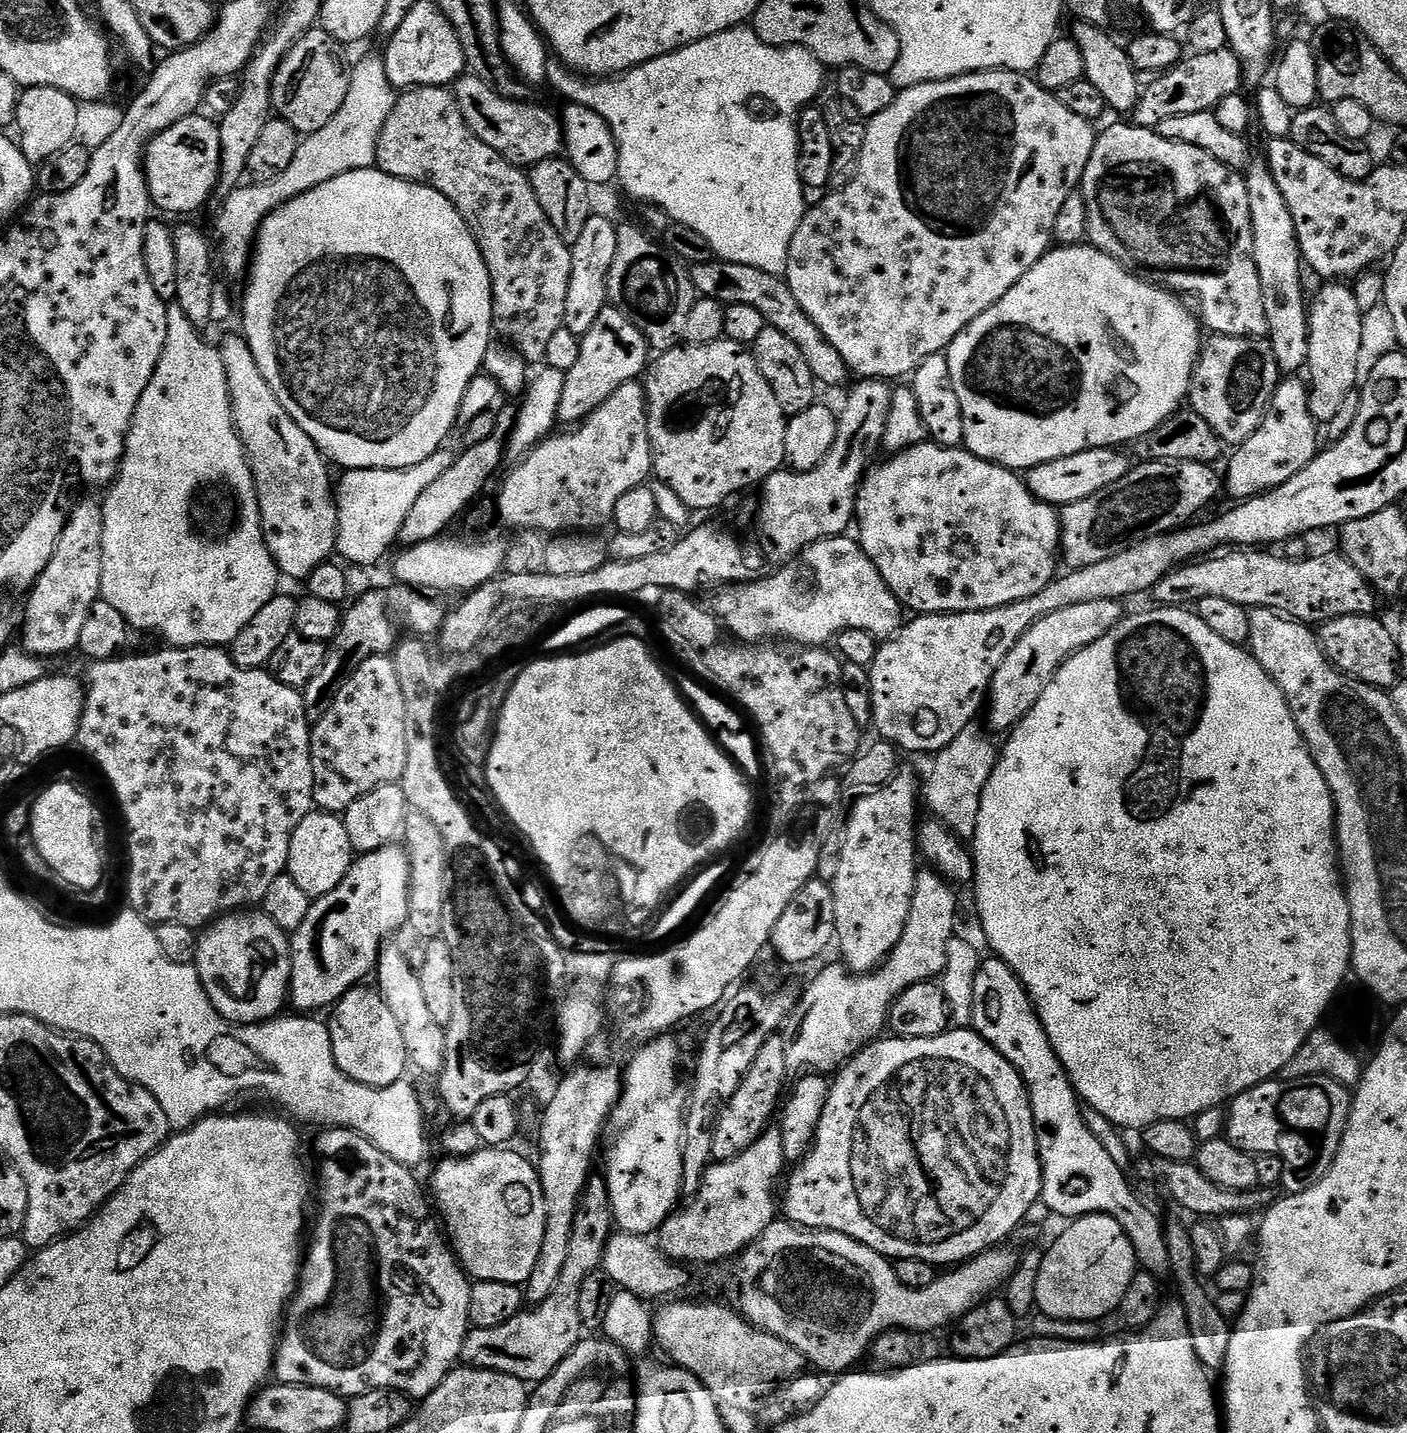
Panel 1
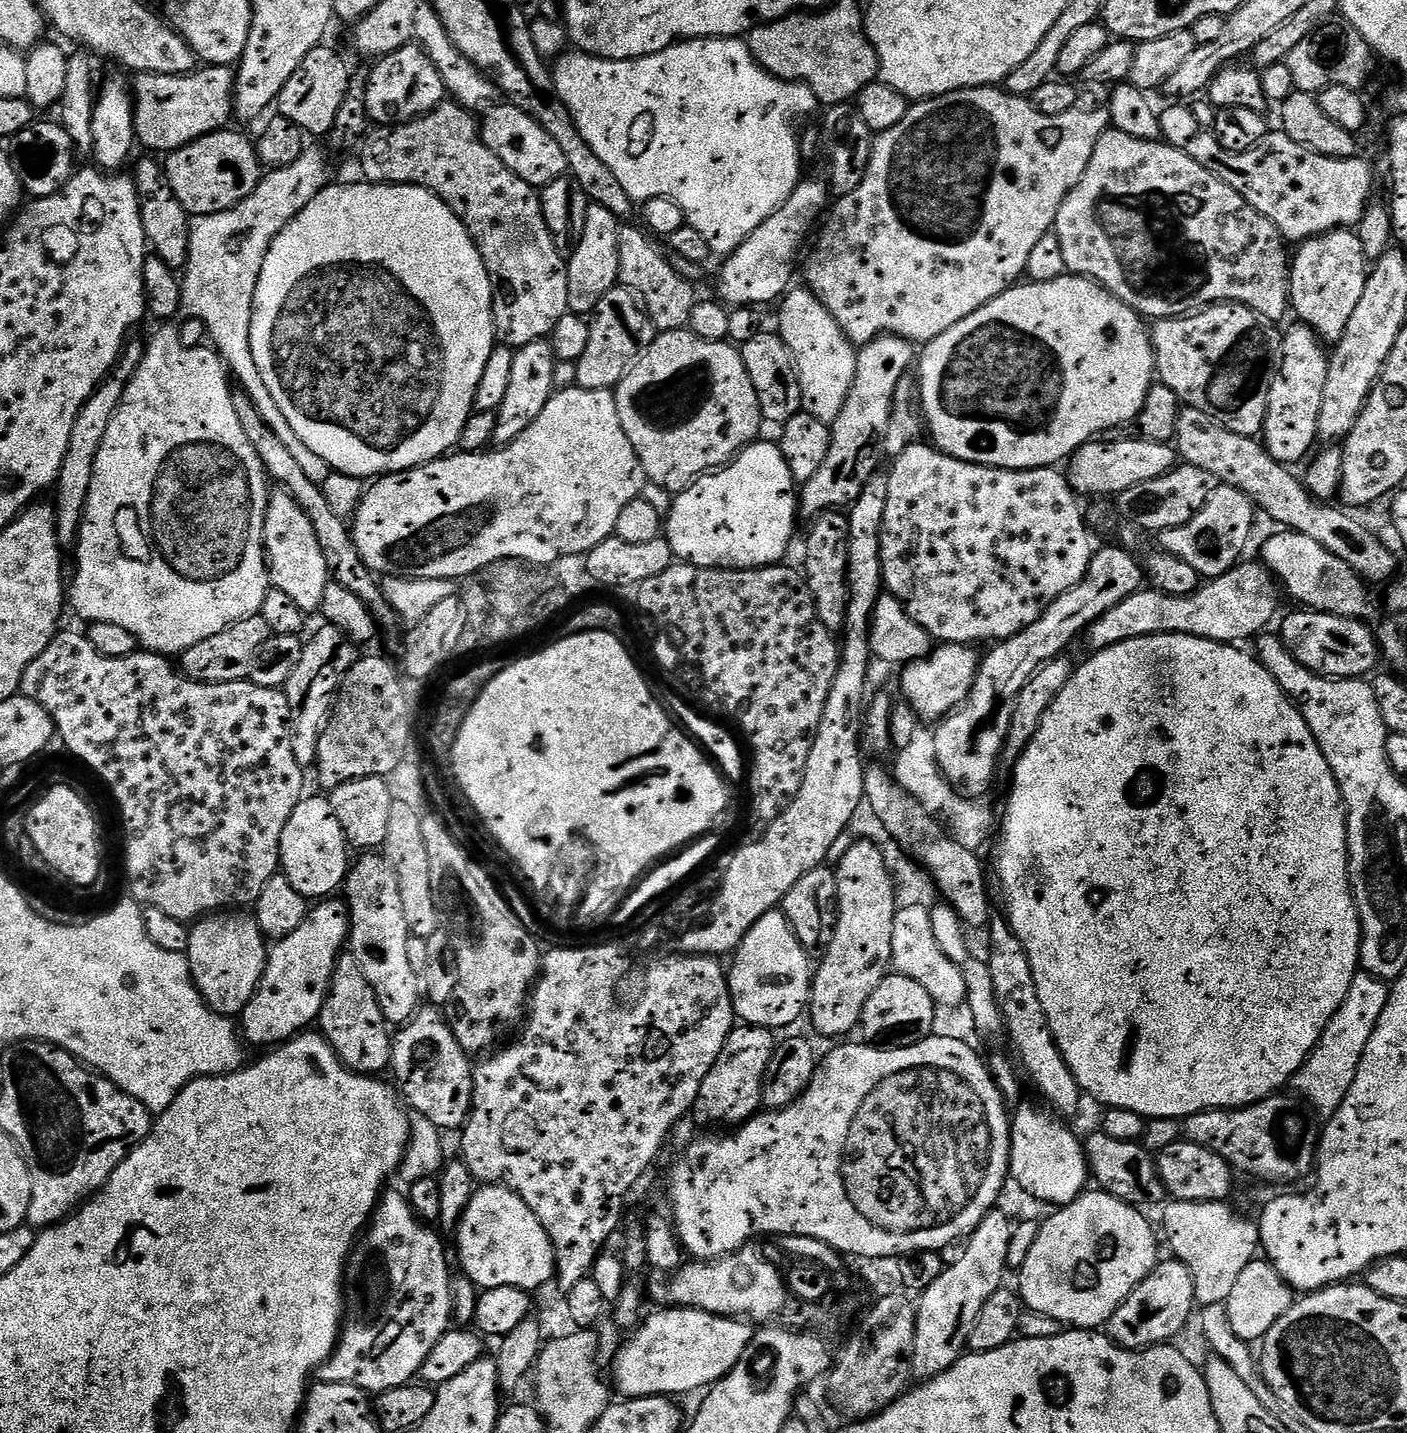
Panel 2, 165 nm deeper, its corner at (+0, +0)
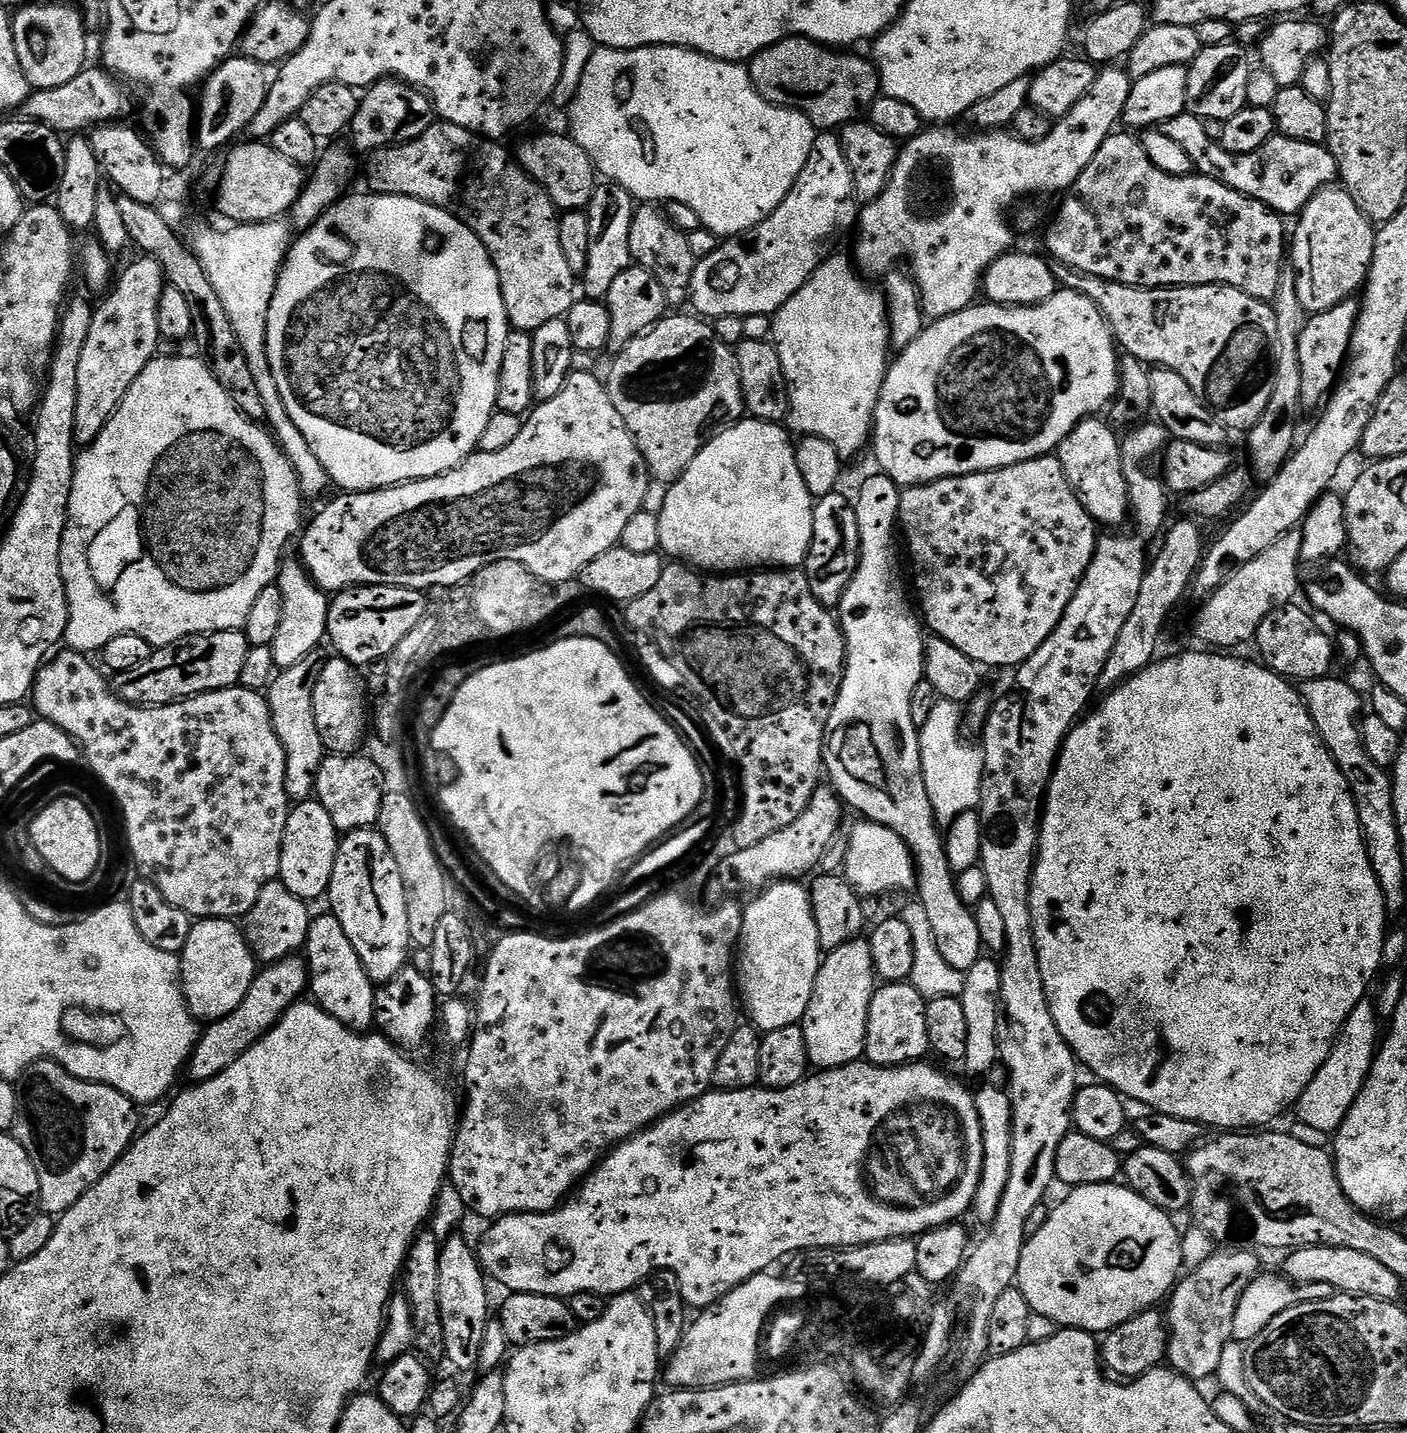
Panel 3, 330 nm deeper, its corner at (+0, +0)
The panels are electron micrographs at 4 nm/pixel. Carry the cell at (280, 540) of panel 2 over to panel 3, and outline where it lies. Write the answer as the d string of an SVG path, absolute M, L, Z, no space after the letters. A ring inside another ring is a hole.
M288 558L281 563L278 583L282 590L282 626L278 626L271 650L277 669L283 670L302 662L302 658L321 647L320 643L325 643L330 600L296 558Z

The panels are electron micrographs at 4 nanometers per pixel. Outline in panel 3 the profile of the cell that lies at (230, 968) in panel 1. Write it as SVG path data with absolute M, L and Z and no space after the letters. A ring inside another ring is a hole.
M201 920L193 923L190 938L186 938L186 946L183 952L179 953L179 958L180 985L184 987L188 1011L200 1022L221 1020L226 1018L226 1014L238 1010L258 971L258 961L252 955L241 925L234 920Z

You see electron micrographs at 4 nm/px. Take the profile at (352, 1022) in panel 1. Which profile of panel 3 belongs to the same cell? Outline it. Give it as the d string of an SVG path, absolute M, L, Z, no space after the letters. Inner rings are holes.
M331 914L317 915L308 931L306 945L306 963L310 992L313 992L315 1003L326 1014L330 1014L342 1026L351 1032L367 1033L376 1023L374 1018L374 998L377 985L366 974L362 966L362 958L358 958L358 950L346 938L346 930L342 930L342 922Z

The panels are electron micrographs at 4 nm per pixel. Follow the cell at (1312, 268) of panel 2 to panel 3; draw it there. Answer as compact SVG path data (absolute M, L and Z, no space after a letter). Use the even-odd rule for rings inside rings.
M1340 186L1322 189L1307 206L1300 211L1295 221L1296 233L1290 236L1290 266L1296 272L1298 302L1302 302L1305 312L1315 314L1338 306L1343 300L1351 300L1363 289L1368 279L1368 267L1372 264L1372 255L1376 245L1377 229L1354 206L1354 198Z

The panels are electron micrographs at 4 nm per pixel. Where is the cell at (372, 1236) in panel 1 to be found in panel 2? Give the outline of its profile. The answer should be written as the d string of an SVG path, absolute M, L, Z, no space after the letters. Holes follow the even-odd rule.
M388 1190L381 1195L366 1231L348 1258L346 1319L335 1352L318 1370L323 1383L358 1386L363 1392L379 1394L403 1388L419 1377L430 1352L453 1327L452 1316L454 1320L454 1275L444 1244L432 1228L416 1215L405 1193Z

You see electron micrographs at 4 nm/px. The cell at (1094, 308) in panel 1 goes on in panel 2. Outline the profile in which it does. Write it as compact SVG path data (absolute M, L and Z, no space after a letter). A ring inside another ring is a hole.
M1065 274L1065 275L1063 275L1063 276L1059 276L1059 277L1058 277L1058 278L1054 278L1054 279L1053 279L1053 280L1051 280L1051 281L1050 281L1050 282L1020 282L1020 283L1017 283L1017 284L1016 284L1016 285L1015 285L1015 286L1013 286L1013 287L1011 287L1011 288L1007 288L1007 290L1005 290L1005 292L1003 292L1003 294L1001 294L1001 295L1000 295L1000 296L999 296L999 297L998 297L998 298L994 298L994 299L993 299L993 300L992 300L992 301L991 301L991 302L990 302L990 303L989 303L989 304L987 304L987 305L986 305L986 306L982 306L982 307L981 307L981 308L979 308L979 309L978 309L978 310L974 310L974 314L970 314L970 318L962 318L962 322L958 322L958 326L950 326L950 330L946 330L946 334L938 334L938 338L934 338L934 339L933 339L933 340L931 340L931 342L930 342L930 343L928 343L928 344L926 344L926 345L923 345L923 348L922 348L922 351L921 351L921 352L920 352L920 353L919 353L919 356L918 356L918 368L919 368L919 364L920 364L920 376L919 376L919 375L918 375L918 408L919 408L919 411L920 411L920 412L921 412L921 413L922 413L922 419L923 419L923 423L924 423L924 424L925 424L925 425L926 425L926 430L927 430L927 433L928 433L928 434L929 434L929 432L930 432L930 433L931 433L931 434L932 434L932 437L930 437L930 440L931 440L931 443L932 443L932 444L933 444L933 445L935 445L935 447L937 447L937 448L939 448L939 449L940 449L940 451L942 451L942 452L944 452L944 453L945 453L945 454L946 454L946 455L947 455L947 456L953 456L953 457L954 457L954 458L958 458L958 459L959 459L959 460L961 460L961 461L962 461L962 462L970 462L970 463L971 463L971 464L981 464L981 465L982 465L982 466L990 466L990 467L991 467L991 468L1009 468L1009 469L1010 469L1010 470L1018 470L1018 471L1019 471L1019 472L1021 472L1021 471L1022 471L1022 470L1030 470L1030 469L1031 469L1031 468L1050 468L1050 467L1053 467L1053 466L1060 466L1060 465L1063 465L1063 464L1064 464L1064 463L1065 463L1065 461L1067 461L1067 460L1068 460L1068 459L1069 459L1069 458L1071 458L1071 457L1072 457L1072 455L1073 455L1073 454L1074 454L1074 453L1075 453L1075 452L1076 452L1076 451L1078 451L1078 449L1079 449L1079 448L1080 448L1080 447L1081 447L1081 446L1082 446L1082 445L1084 445L1084 444L1086 444L1086 443L1089 443L1089 441L1091 441L1091 440L1092 440L1092 439L1093 439L1093 438L1096 438L1096 437L1099 437L1099 436L1100 436L1100 435L1101 435L1101 434L1108 434L1108 433L1100 433L1100 432L1108 432L1108 431L1110 431L1110 430L1111 430L1111 428L1120 428L1120 427L1122 427L1122 426L1123 426L1123 424L1128 424L1128 423L1130 423L1130 422L1131 422L1131 420L1132 420L1132 423L1133 423L1133 421L1135 421L1135 420L1136 420L1136 419L1137 419L1137 417L1139 417L1139 414L1140 414L1140 411L1141 411L1141 410L1142 410L1142 406L1143 406L1143 405L1144 405L1144 403L1145 403L1145 402L1146 402L1146 394L1147 394L1147 393L1148 393L1148 392L1149 392L1149 391L1150 391L1150 390L1151 390L1151 389L1152 389L1152 385L1153 385L1153 383L1154 383L1154 377L1155 377L1155 376L1156 376L1156 355L1155 355L1155 354L1154 354L1154 350L1153 350L1153 349L1152 349L1152 338L1151 338L1151 335L1150 335L1150 328L1149 328L1149 325L1148 325L1148 324L1147 324L1147 323L1145 323L1145 321L1144 321L1144 320L1143 320L1143 319L1142 319L1142 317L1141 317L1141 315L1140 315L1140 313L1138 313L1138 312L1135 312L1135 310L1134 310L1134 309L1133 309L1133 308L1131 308L1131 307L1130 307L1130 306L1126 306L1126 305L1125 305L1125 304L1123 304L1123 303L1122 303L1122 302L1121 302L1121 300L1119 300L1119 299L1118 299L1118 298L1114 298L1114 294L1110 294L1110 293L1109 293L1109 292L1107 292L1107 290L1105 290L1105 289L1104 289L1104 287L1103 287L1103 286L1101 286L1101 285L1100 285L1100 284L1097 284L1097 283L1096 283L1096 281L1095 281L1095 280L1088 280L1088 279L1086 279L1086 277L1084 277L1084 276L1073 276L1073 275L1071 275L1071 274Z

